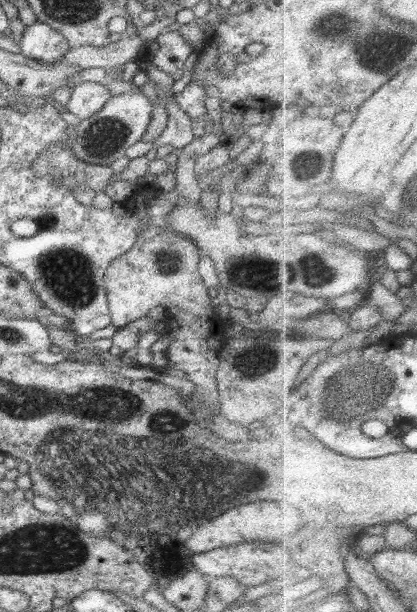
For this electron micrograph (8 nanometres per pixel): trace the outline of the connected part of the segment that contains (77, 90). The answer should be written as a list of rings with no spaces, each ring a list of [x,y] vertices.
[[[82,82],[71,91],[71,97],[64,110],[84,119],[98,112],[111,98],[107,86],[94,82]]]

